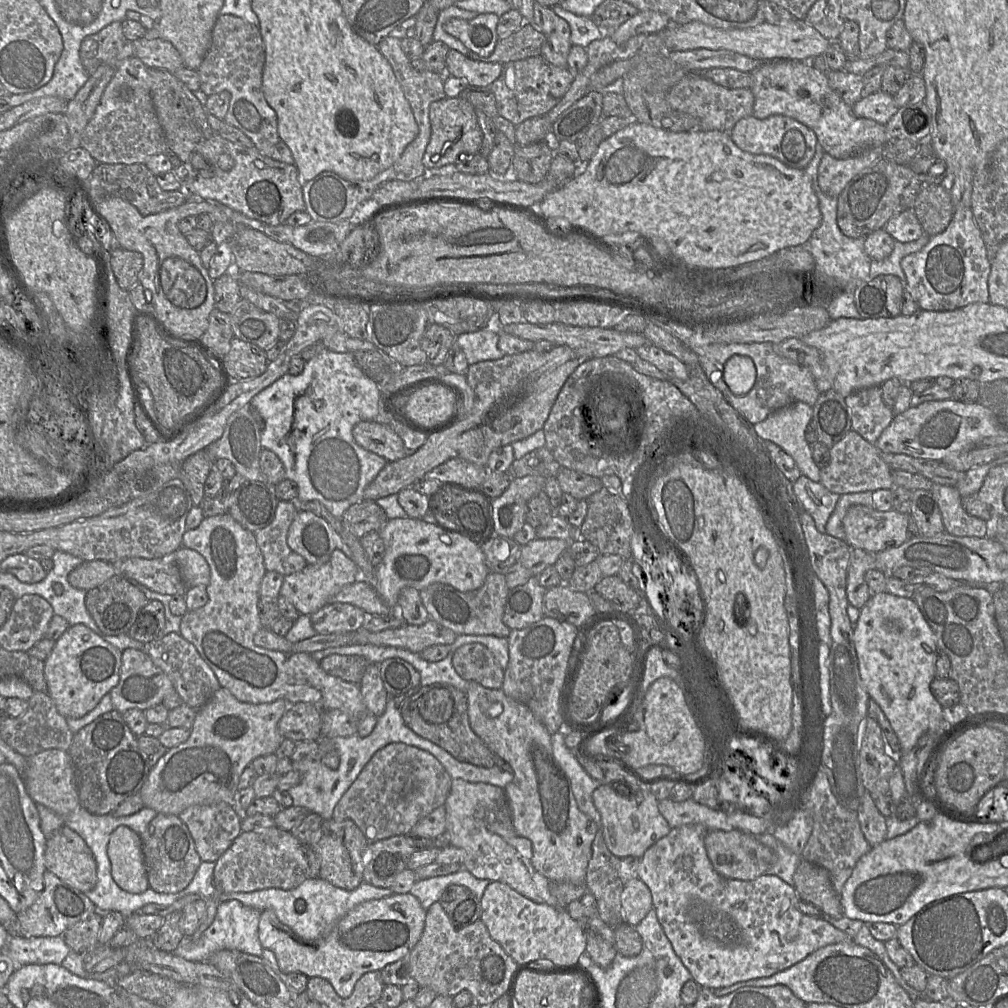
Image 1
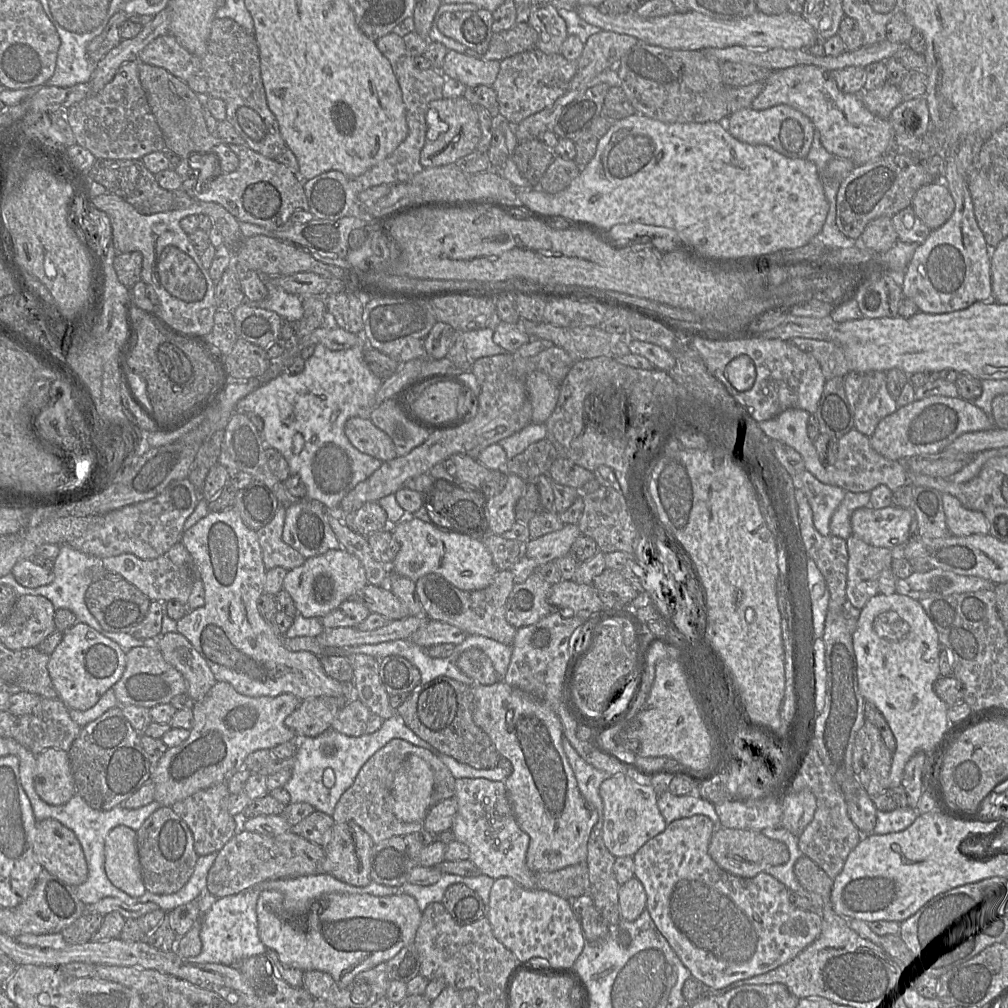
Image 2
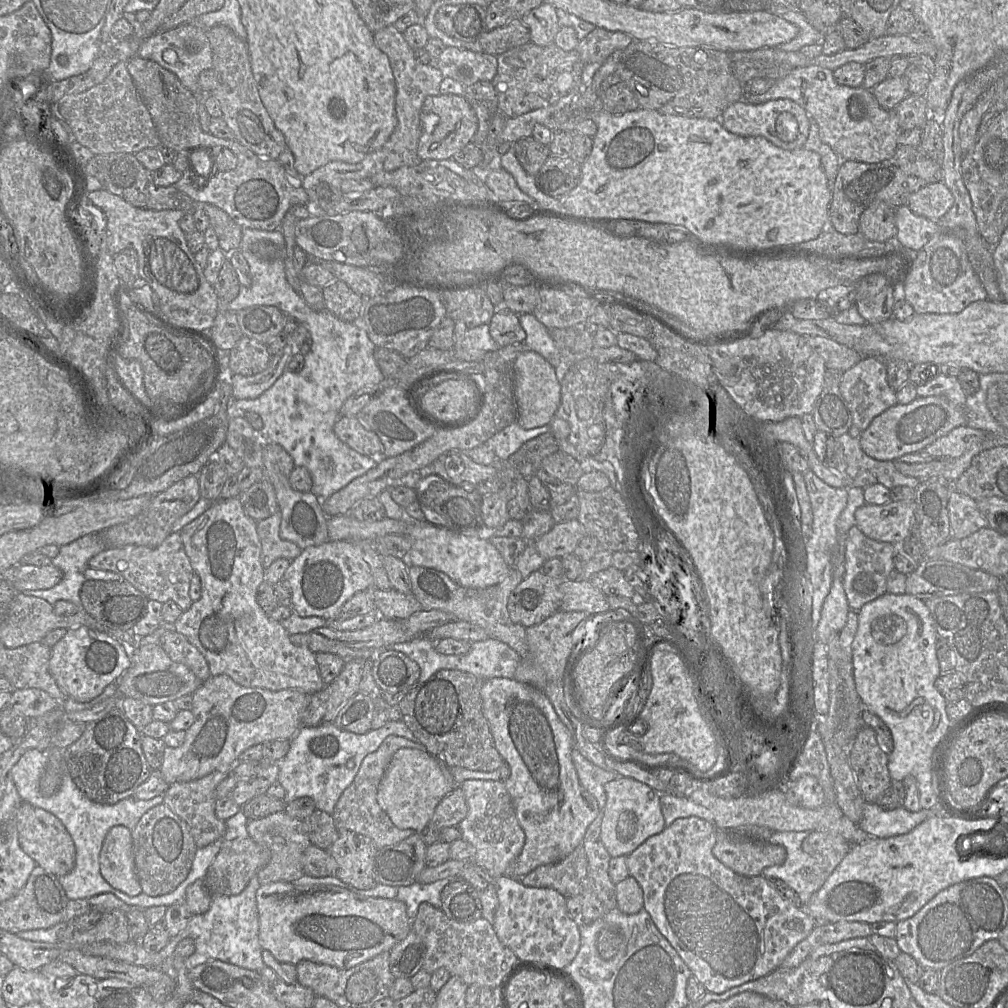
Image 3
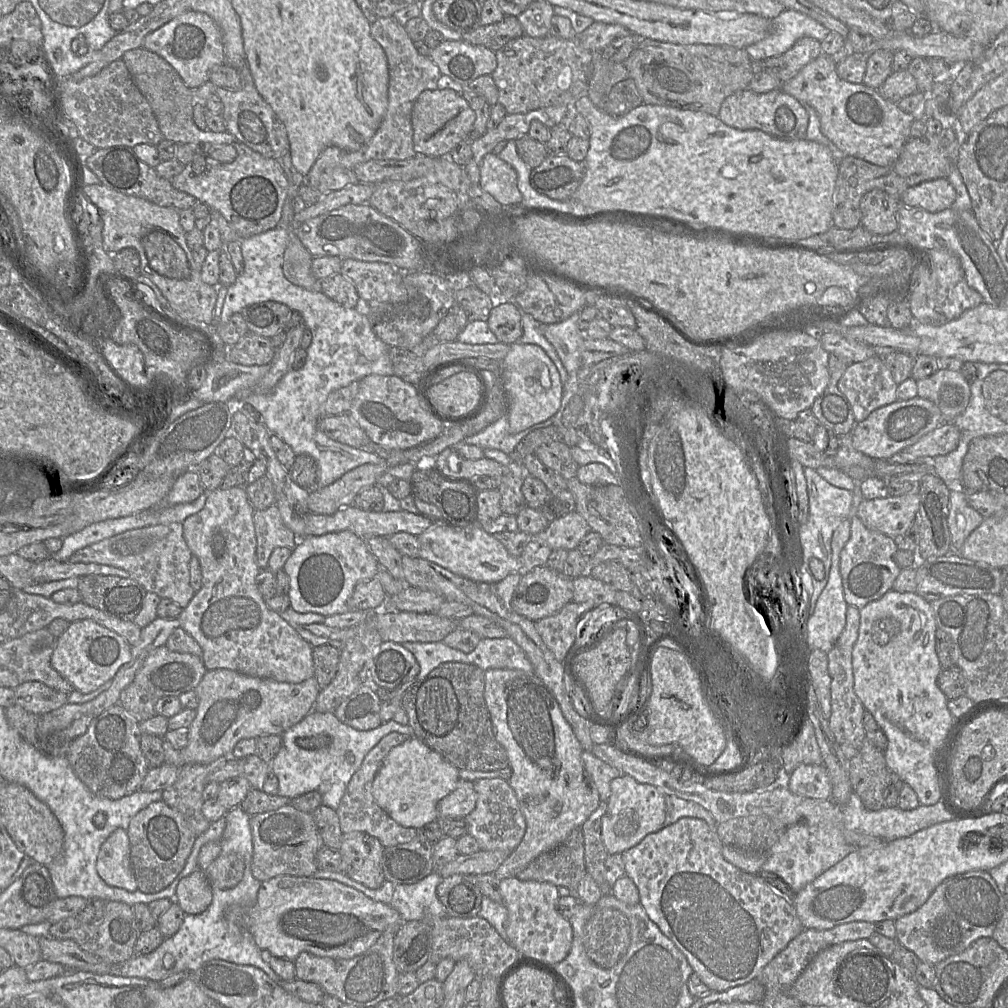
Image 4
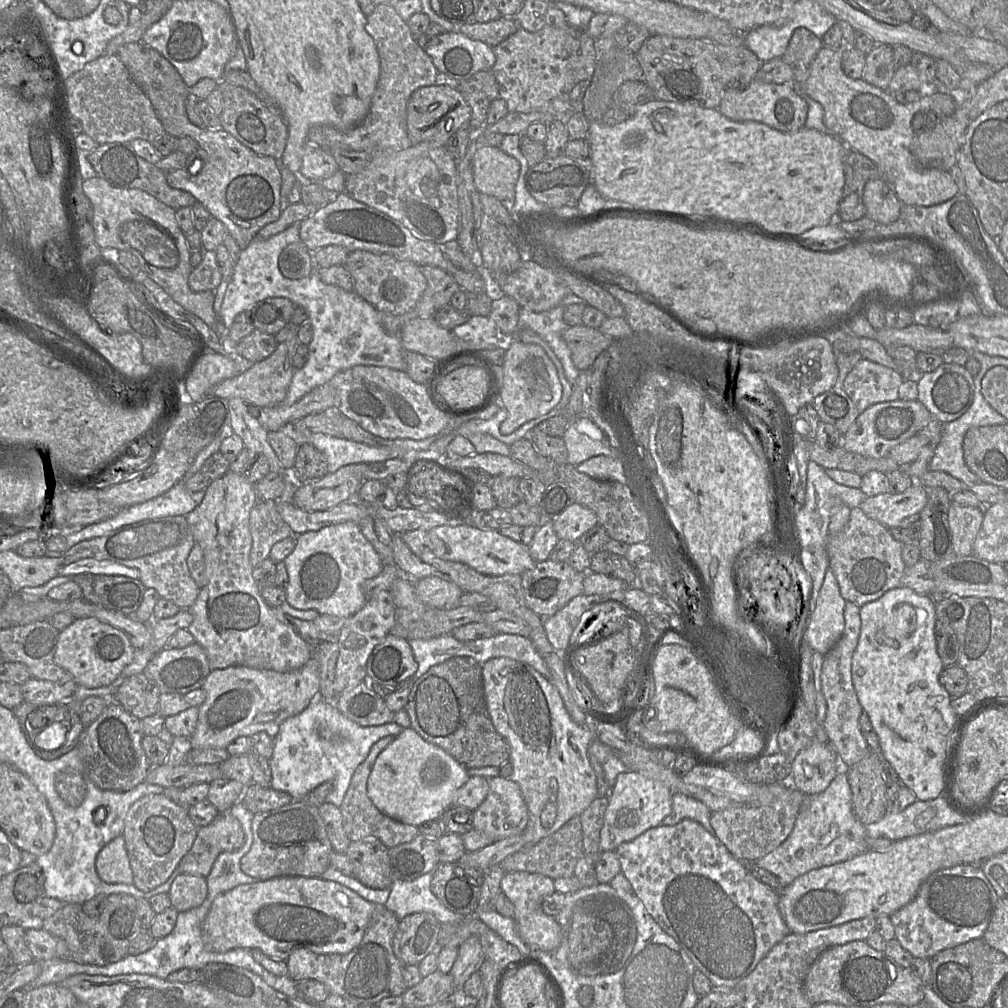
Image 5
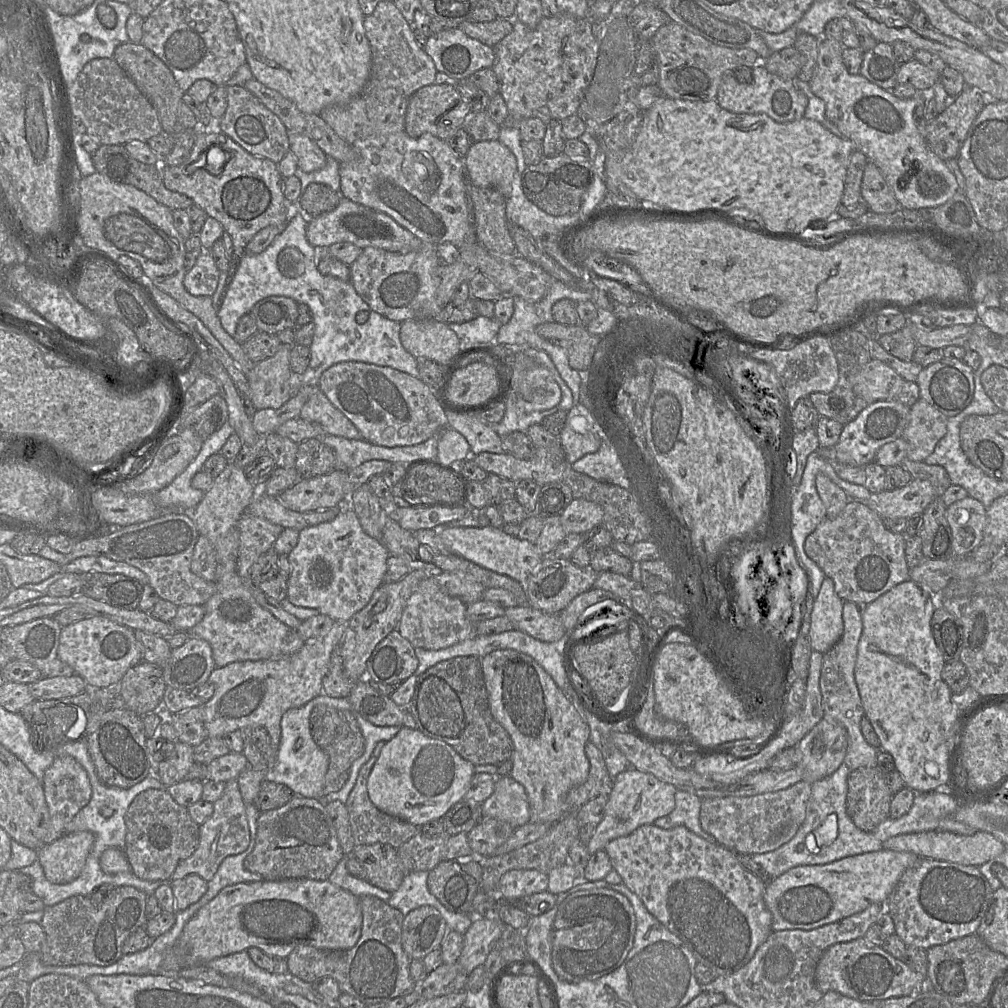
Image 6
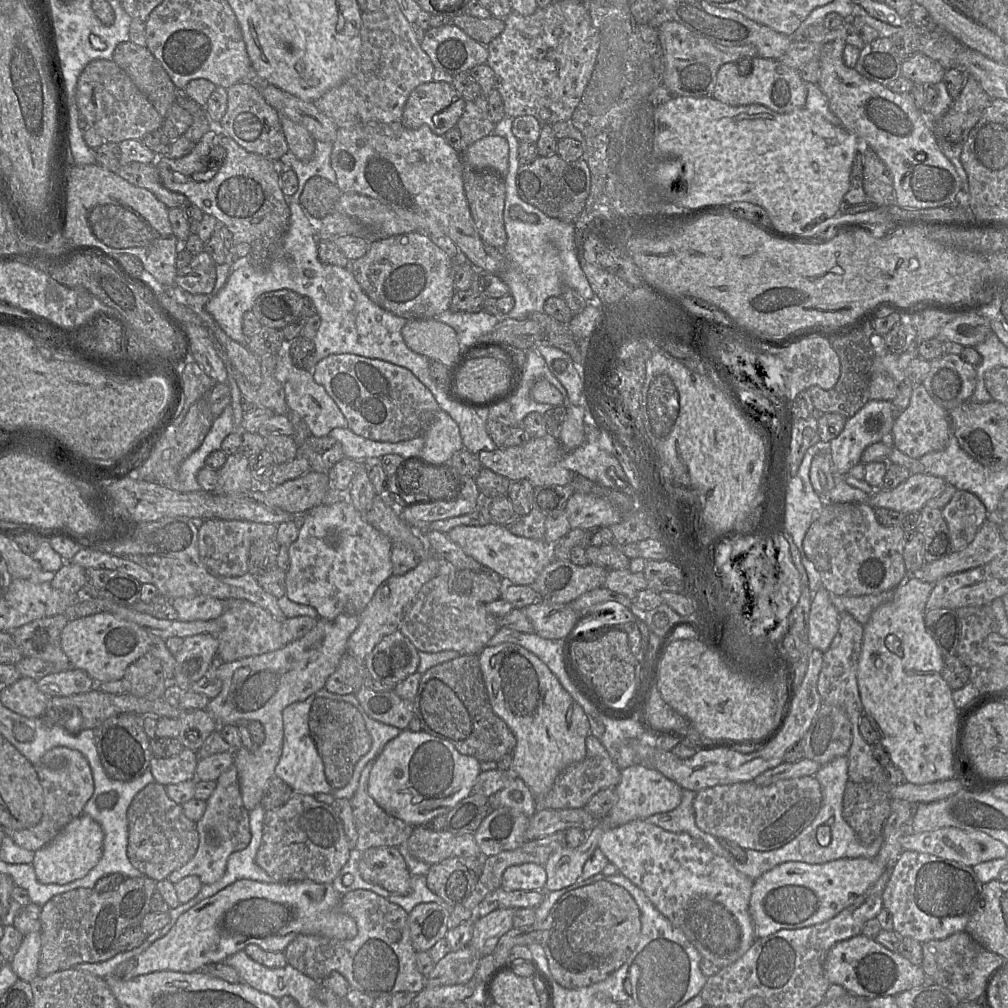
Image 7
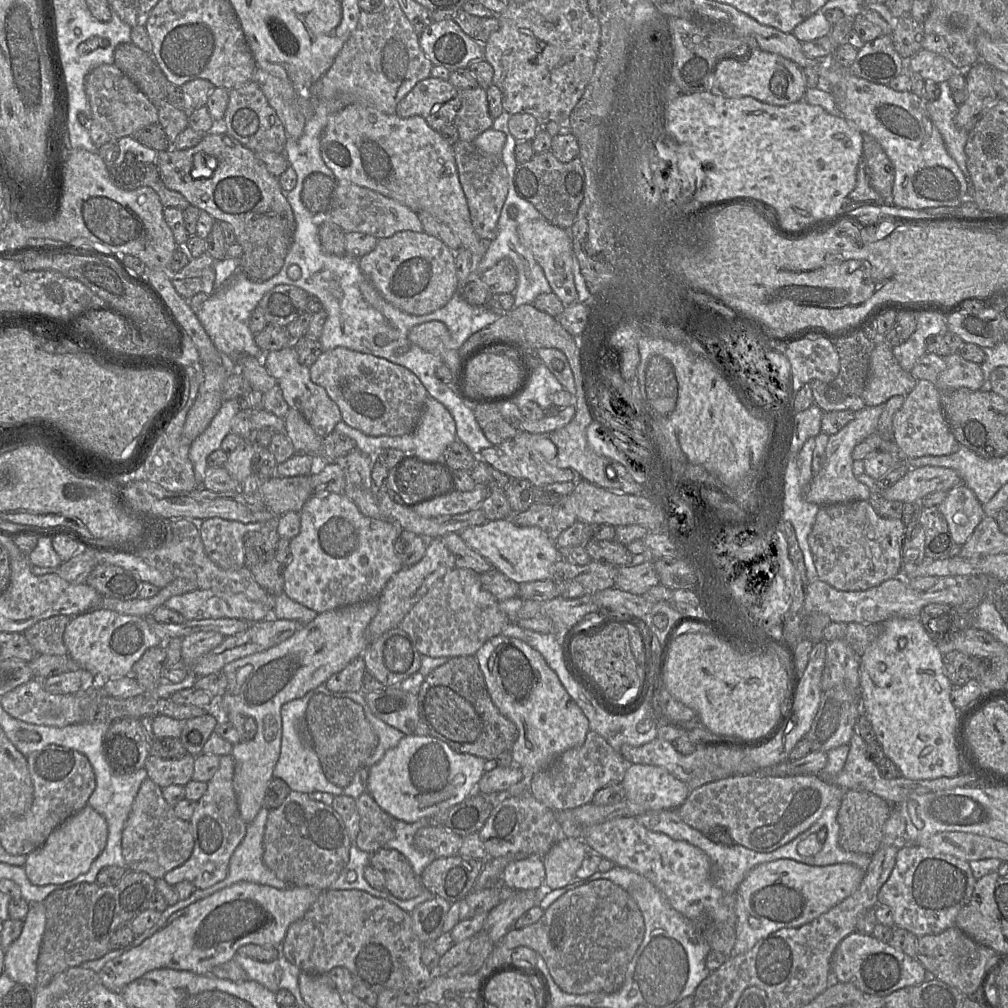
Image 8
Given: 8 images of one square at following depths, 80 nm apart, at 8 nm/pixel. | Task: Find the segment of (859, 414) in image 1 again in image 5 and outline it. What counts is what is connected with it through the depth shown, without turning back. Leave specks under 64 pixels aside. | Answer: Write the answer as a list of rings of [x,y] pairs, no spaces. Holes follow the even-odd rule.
[[[862,358],[847,374],[844,390],[861,414],[874,404],[898,400],[903,381],[895,369]]]

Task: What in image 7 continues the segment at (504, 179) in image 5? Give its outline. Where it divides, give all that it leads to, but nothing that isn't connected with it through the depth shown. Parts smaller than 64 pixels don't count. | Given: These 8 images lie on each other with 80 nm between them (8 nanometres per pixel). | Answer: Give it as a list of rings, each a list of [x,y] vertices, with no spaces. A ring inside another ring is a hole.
[[[490,134],[472,143],[462,155],[465,165],[505,176],[509,168],[509,144],[504,137]]]

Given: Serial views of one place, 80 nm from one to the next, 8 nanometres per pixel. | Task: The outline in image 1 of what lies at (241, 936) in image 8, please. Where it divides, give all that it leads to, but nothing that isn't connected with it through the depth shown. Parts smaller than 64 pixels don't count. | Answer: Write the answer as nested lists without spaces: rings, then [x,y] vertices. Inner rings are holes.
[[[411,893],[392,894],[385,898],[365,901],[350,910],[321,939],[306,942],[286,925],[282,924],[272,910],[260,912],[259,940],[263,949],[271,950],[284,973],[302,973],[307,977],[321,977],[328,980],[336,993],[347,998],[353,992],[356,982],[367,972],[382,970],[386,965],[409,955],[420,940],[425,927],[427,910]]]

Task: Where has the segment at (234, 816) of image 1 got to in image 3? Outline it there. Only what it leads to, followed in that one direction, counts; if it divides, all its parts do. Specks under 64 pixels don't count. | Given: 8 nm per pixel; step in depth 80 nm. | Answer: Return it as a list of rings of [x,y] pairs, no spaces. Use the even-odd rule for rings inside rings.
[[[214,771],[200,779],[188,782],[175,782],[165,791],[164,804],[177,814],[187,824],[197,848],[203,848],[217,840],[223,840],[226,832],[225,821],[219,819],[215,814],[217,800],[216,788],[229,772]]]

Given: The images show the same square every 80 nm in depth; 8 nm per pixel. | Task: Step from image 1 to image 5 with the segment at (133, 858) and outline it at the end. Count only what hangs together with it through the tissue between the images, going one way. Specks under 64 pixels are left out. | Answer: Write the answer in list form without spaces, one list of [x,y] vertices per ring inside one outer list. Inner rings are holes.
[[[123,835],[106,844],[96,857],[96,871],[109,884],[133,884],[133,872]]]

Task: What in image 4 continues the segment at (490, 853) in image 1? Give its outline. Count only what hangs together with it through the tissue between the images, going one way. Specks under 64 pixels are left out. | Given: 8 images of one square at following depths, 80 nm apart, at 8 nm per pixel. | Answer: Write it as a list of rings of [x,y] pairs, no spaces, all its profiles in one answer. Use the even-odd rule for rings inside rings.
[[[501,778],[474,781],[477,801],[474,810],[465,817],[468,834],[476,839],[480,850],[513,852],[526,831],[526,820],[518,799],[508,781]]]

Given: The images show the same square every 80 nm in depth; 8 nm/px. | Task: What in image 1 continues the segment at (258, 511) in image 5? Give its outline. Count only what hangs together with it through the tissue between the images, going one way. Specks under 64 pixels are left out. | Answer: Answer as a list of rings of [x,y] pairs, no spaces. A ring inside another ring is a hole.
[[[279,501],[270,524],[255,532],[266,571],[287,576],[303,570],[308,564],[287,543],[288,530],[298,511],[291,501]]]

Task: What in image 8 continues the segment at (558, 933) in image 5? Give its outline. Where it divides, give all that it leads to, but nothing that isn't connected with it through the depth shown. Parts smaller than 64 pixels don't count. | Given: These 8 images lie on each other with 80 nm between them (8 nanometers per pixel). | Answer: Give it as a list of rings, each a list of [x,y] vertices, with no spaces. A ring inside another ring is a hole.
[[[527,857],[510,862],[502,875],[502,884],[516,891],[537,890],[544,885],[545,868],[542,857]]]

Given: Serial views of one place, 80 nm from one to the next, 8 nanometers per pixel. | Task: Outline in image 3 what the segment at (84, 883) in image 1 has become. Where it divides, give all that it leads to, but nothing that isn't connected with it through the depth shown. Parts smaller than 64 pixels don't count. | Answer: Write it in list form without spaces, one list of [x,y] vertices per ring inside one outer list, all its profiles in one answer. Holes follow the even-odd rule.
[[[22,802],[16,814],[19,844],[37,865],[57,877],[68,874],[75,866],[76,849],[62,822],[52,813]]]

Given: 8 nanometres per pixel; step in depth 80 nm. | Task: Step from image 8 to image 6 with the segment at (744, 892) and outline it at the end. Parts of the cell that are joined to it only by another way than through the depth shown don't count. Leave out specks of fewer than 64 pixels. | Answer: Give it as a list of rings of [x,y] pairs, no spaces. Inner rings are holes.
[[[881,849],[827,864],[793,867],[766,884],[764,902],[772,914],[772,930],[812,930],[861,912],[873,903],[885,905],[903,873],[921,859],[914,853]]]

